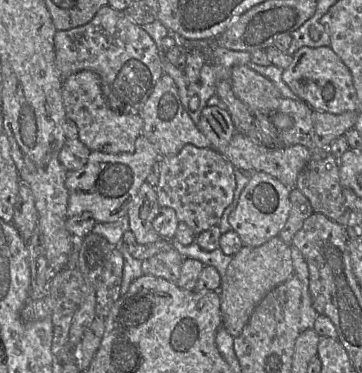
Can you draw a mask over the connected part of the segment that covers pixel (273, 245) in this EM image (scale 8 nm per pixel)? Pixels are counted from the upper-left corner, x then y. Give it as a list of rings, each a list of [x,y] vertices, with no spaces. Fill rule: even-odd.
[[[279,236],[259,247],[243,246],[232,257],[221,279],[219,294],[222,326],[232,337],[239,336],[263,298],[293,275],[292,245],[283,242]]]

